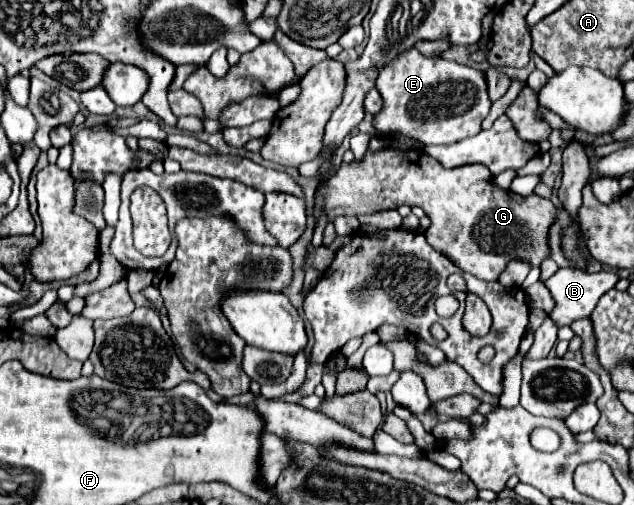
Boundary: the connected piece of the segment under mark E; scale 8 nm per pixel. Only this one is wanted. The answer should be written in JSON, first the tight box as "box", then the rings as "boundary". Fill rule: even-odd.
{"box":[374,51,492,145],"boundary":[[[404,51],[400,59],[380,69],[376,87],[384,99],[382,111],[374,117],[380,135],[402,133],[424,145],[450,145],[478,135],[492,107],[484,71],[446,59],[424,59],[416,51]]]}

